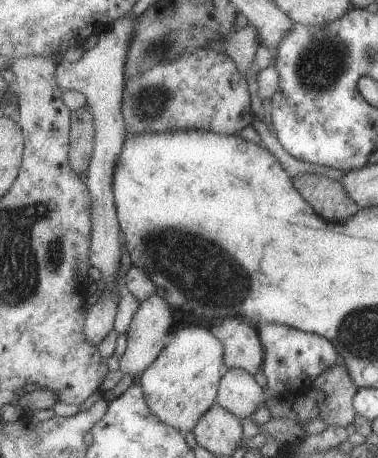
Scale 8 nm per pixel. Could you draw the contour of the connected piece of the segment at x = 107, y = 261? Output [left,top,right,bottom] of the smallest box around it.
[55,17,136,346]

